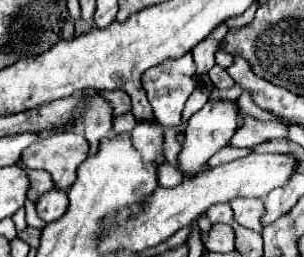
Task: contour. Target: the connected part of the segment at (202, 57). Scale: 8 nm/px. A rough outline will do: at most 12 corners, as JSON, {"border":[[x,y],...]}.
{"border":[[227,26],[213,34],[195,46],[193,58],[197,74],[215,66],[215,52],[227,34]]}

